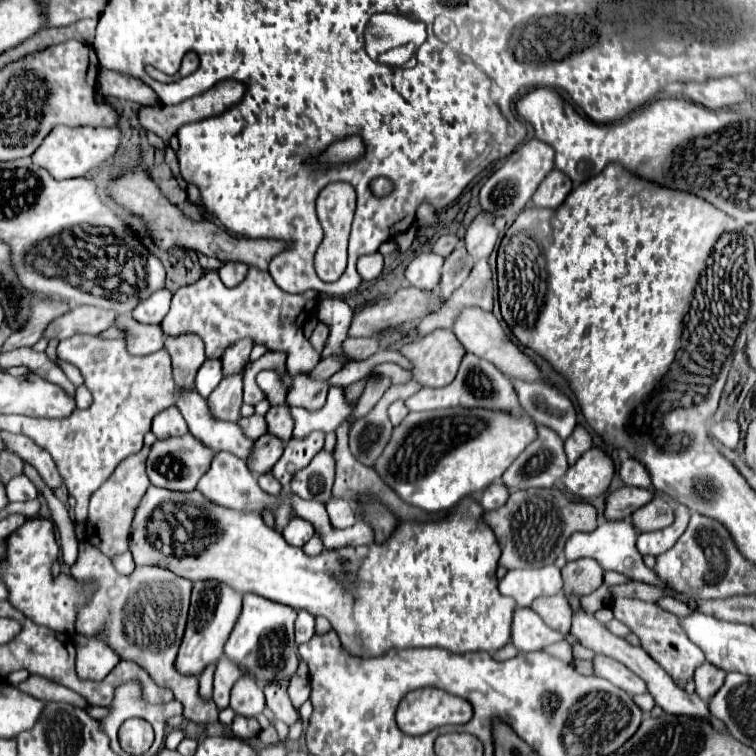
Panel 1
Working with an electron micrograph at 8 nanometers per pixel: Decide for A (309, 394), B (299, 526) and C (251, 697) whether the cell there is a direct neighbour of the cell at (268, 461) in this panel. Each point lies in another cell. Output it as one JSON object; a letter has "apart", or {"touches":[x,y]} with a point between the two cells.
{"A":"apart","B":"apart","C":"apart"}

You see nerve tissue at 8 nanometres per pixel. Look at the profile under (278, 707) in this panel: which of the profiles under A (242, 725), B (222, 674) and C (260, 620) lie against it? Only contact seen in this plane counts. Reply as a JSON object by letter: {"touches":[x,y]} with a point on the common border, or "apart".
{"A":"apart","B":"apart","C":{"touches":[274,681]}}

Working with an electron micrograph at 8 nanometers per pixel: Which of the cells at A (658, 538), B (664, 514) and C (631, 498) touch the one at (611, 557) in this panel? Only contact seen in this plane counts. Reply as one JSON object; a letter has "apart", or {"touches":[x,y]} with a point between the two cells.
{"A":{"touches":[637,547]},"B":{"touches":[634,526]},"C":{"touches":[616,519]}}

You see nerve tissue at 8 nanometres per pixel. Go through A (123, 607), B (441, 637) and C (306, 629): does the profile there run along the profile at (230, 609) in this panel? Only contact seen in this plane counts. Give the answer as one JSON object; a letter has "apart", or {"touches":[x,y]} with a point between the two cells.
{"A":{"touches":[182,637]},"B":{"touches":[220,581]},"C":"apart"}

